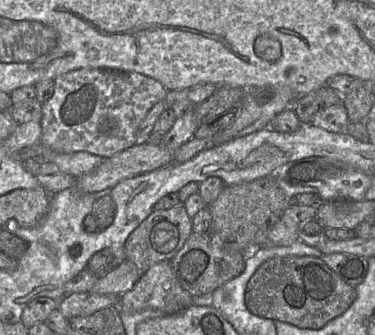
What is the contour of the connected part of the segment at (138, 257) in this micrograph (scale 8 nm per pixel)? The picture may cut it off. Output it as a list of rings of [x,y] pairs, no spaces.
[[[183,204],[166,210],[154,210],[126,239],[126,259],[137,267],[140,277],[154,264],[170,261],[192,234],[192,219]]]

